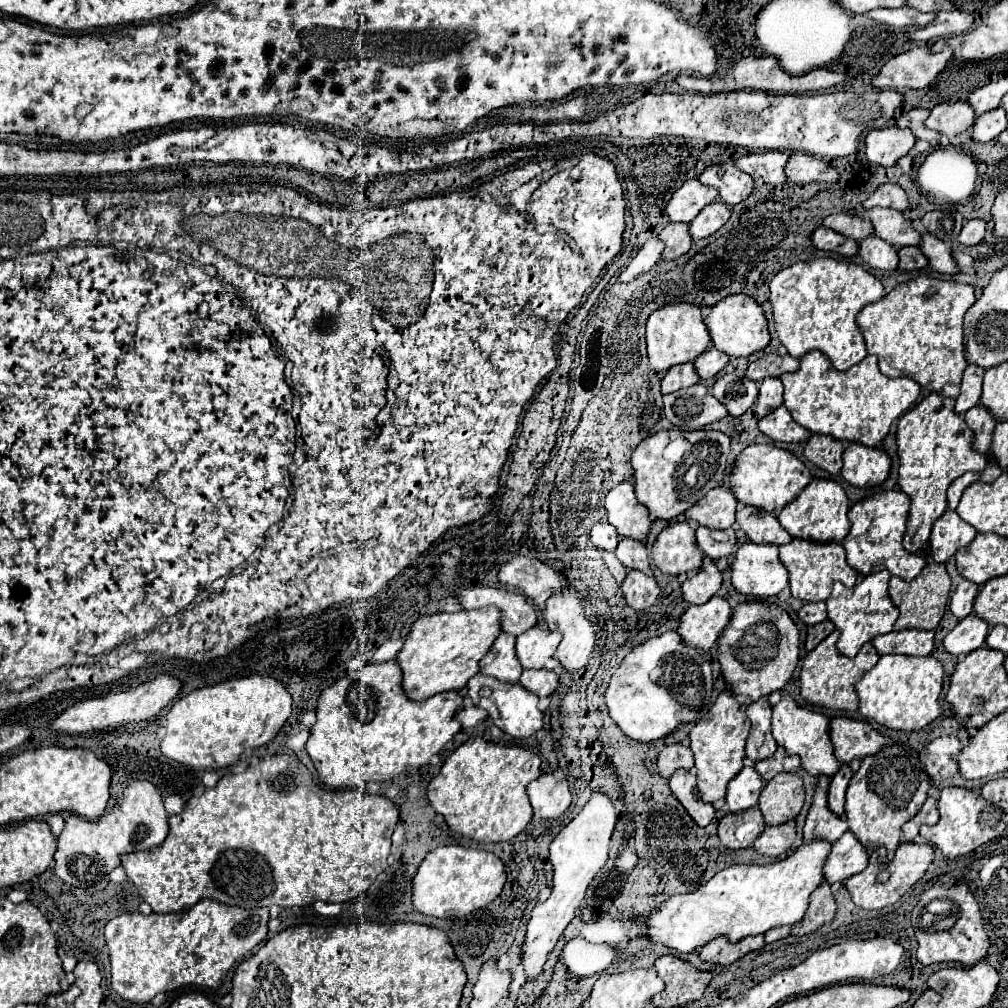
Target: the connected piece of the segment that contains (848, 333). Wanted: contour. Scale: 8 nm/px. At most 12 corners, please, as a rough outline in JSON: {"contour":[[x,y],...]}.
{"contour":[[849,261],[779,271],[769,289],[791,357],[867,357],[855,317],[883,297]]}

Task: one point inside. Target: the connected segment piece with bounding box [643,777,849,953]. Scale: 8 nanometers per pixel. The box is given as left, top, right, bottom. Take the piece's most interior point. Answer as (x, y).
(742, 900)

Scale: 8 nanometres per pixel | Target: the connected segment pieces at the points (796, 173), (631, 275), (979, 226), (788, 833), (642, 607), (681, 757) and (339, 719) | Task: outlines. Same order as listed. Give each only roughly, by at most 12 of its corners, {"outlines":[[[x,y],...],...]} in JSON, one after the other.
{"outlines":[[[793,153],[791,183],[835,183],[839,173],[823,159]],[[647,241],[621,273],[621,283],[649,273],[661,261],[663,241]],[[971,219],[957,239],[961,245],[977,245],[985,235],[985,221]],[[795,823],[767,825],[755,841],[759,855],[779,857],[795,843]],[[629,571],[623,597],[635,611],[647,611],[659,597],[653,577]],[[683,743],[667,745],[657,757],[659,775],[693,767],[693,753]],[[397,661],[317,701],[307,753],[325,787],[411,773],[459,733],[463,697],[419,703]]]}

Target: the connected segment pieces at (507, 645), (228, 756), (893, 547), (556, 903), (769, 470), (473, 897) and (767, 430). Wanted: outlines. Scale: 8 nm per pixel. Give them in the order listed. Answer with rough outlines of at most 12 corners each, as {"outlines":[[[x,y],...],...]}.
{"outlines":[[[501,631],[481,659],[481,673],[517,683],[515,637]],[[269,675],[175,701],[165,757],[233,765],[271,741],[291,695]],[[875,493],[849,509],[843,541],[859,575],[887,569],[911,581],[925,555],[907,555],[909,497]],[[605,793],[553,839],[553,889],[521,945],[543,965],[607,861],[617,813]],[[749,445],[729,485],[739,503],[781,511],[809,469],[775,445]],[[437,847],[413,877],[413,907],[461,919],[505,885],[499,857]],[[785,405],[759,421],[773,441],[801,443],[811,437]]]}

